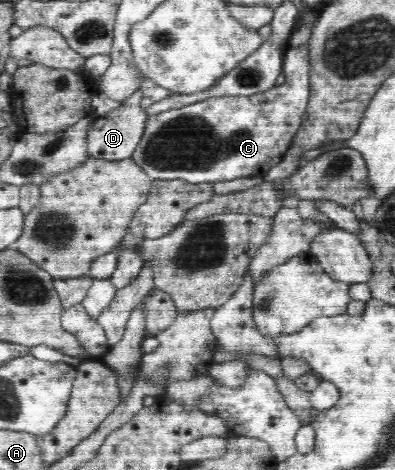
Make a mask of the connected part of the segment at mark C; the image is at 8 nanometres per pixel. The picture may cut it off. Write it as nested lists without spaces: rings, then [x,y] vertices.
[[[308,41],[296,48],[288,47],[282,75],[286,77],[283,85],[255,95],[212,97],[179,109],[149,114],[143,137],[131,158],[152,180],[213,184],[238,177],[265,175],[281,163],[291,147],[308,106]]]

